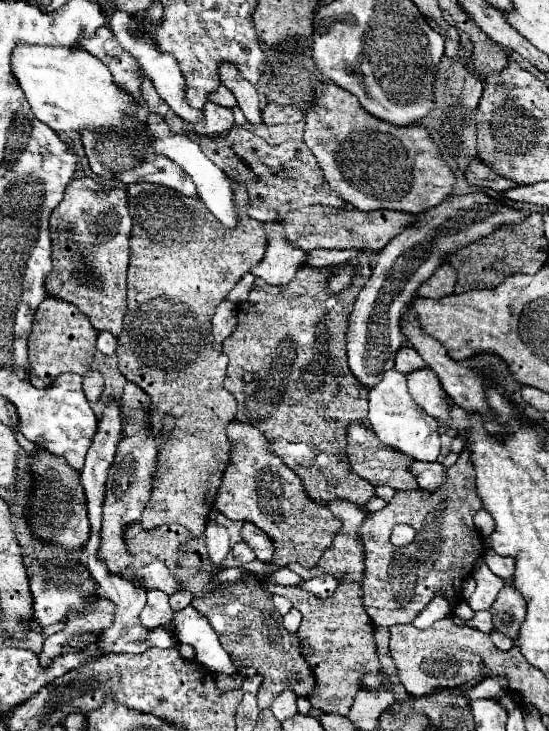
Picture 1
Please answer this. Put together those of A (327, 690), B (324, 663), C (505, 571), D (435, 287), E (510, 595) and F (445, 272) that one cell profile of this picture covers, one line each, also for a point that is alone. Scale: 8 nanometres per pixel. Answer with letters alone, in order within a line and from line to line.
A B
C
D F
E

